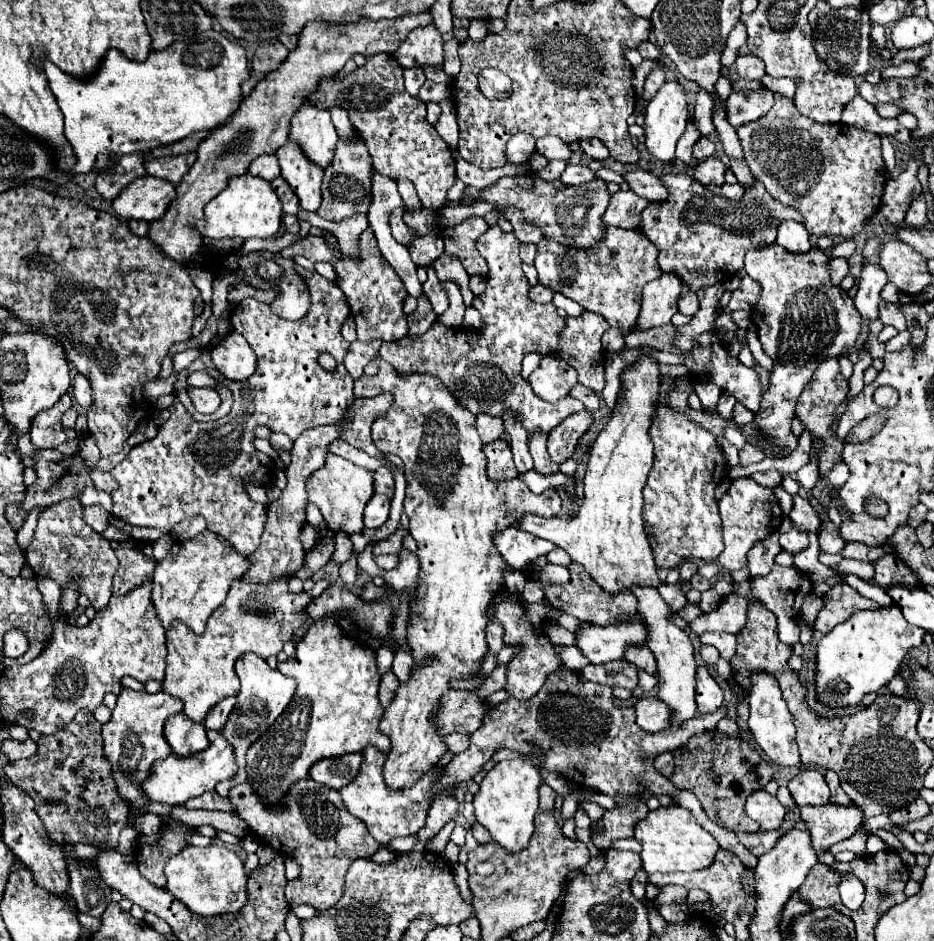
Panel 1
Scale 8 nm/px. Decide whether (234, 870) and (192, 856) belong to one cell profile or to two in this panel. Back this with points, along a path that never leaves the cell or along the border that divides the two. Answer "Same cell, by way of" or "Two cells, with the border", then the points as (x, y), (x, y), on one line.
Same cell, by way of (213, 869)

